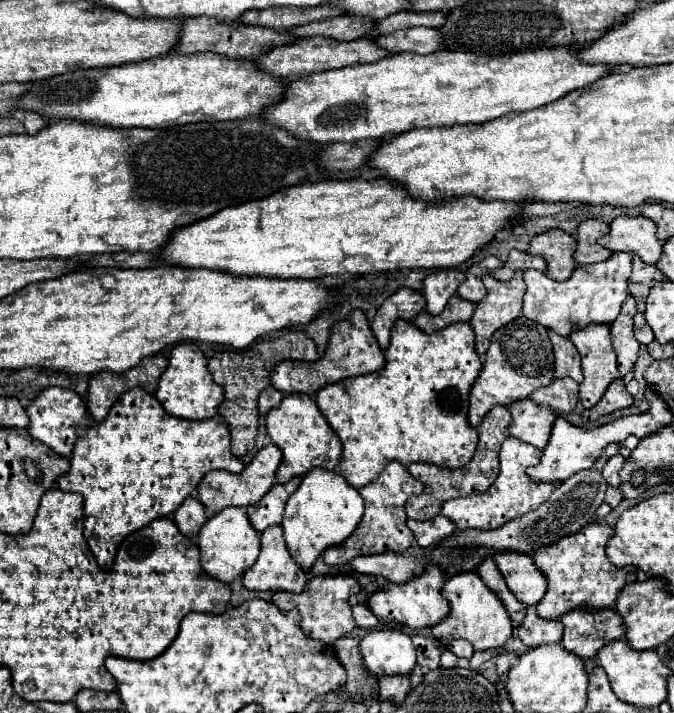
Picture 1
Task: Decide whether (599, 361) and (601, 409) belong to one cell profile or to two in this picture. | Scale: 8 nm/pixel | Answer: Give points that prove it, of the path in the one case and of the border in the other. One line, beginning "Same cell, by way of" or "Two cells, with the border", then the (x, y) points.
Two cells, with the border (584, 410), (592, 409), (592, 407), (595, 407), (602, 400), (604, 393), (612, 384), (612, 381), (621, 379), (626, 384)

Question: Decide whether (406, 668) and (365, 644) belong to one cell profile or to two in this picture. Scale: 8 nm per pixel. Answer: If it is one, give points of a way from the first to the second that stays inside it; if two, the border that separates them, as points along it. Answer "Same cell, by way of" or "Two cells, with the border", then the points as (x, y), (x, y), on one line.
Same cell, by way of (398, 658), (383, 649)

